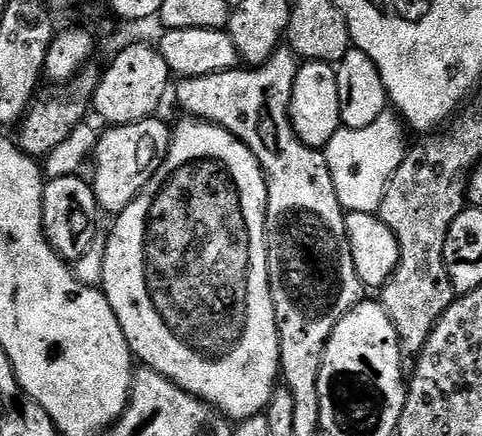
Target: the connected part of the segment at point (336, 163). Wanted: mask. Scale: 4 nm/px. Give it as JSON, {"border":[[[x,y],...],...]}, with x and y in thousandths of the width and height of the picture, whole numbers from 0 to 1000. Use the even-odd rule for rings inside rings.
{"border":[[[801,259],[786,268],[786,278],[761,287],[761,296],[710,291],[695,314],[687,314],[670,344],[695,415],[695,443],[718,486],[763,493],[788,486],[803,424],[844,353],[840,310],[844,300],[834,275],[822,261]]]}

